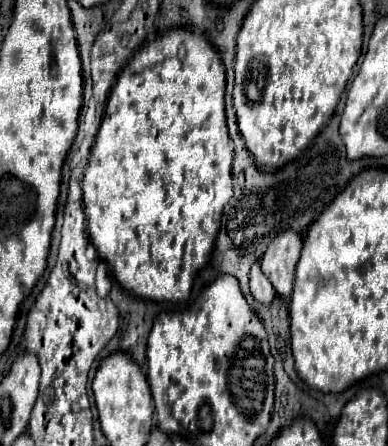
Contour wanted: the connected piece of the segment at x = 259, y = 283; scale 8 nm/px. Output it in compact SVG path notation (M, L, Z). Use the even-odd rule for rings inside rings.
M259 261L253 263L251 273L249 273L249 281L251 281L251 295L253 295L259 303L269 305L271 299L275 297L275 289L273 289L273 285L269 283L269 279L263 275Z

